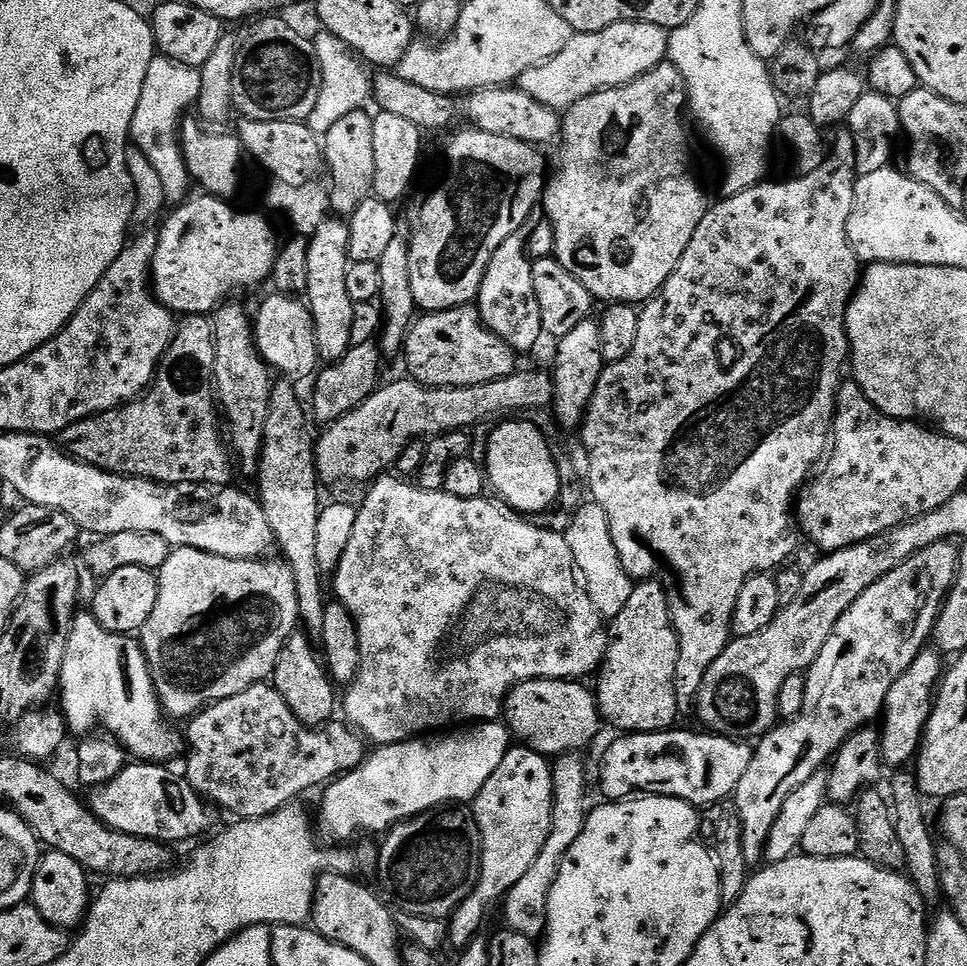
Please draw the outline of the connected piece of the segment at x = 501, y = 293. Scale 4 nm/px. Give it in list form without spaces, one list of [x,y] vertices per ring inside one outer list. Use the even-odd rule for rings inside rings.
[[[531,227],[519,228],[498,250],[494,250],[494,258],[490,258],[490,266],[486,266],[486,274],[482,278],[482,286],[477,294],[474,307],[480,312],[485,326],[502,342],[512,347],[517,354],[532,352],[544,333],[542,326],[542,310],[538,310],[538,298],[534,298],[534,263],[528,255],[528,239]]]

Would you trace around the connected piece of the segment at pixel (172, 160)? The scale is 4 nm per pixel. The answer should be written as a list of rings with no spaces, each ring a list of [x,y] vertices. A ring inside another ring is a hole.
[[[157,54],[155,58],[150,62],[150,70],[146,70],[146,82],[142,82],[142,94],[138,98],[138,110],[134,110],[134,122],[132,123],[132,134],[130,137],[131,143],[136,145],[138,149],[142,150],[143,154],[146,154],[146,159],[154,166],[155,171],[159,175],[159,179],[163,183],[163,189],[165,190],[165,198],[167,203],[172,206],[179,206],[189,199],[190,193],[194,188],[194,181],[190,173],[188,173],[188,167],[184,161],[184,151],[180,145],[180,126],[182,121],[189,115],[188,107],[191,109],[195,105],[196,100],[202,94],[202,74],[200,69],[191,68],[190,66],[182,66],[182,62],[174,62],[170,58]]]

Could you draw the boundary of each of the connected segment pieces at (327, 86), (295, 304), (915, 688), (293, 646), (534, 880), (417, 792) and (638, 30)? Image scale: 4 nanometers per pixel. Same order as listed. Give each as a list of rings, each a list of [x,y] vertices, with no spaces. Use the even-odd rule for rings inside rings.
[[[323,30],[317,33],[317,36],[314,36],[314,43],[322,74],[322,90],[318,94],[318,106],[310,110],[306,123],[316,137],[323,138],[330,130],[330,126],[338,122],[338,118],[346,118],[346,114],[361,111],[365,107],[364,103],[369,103],[372,95],[372,80],[370,75],[368,76],[369,69],[357,59],[351,48],[344,45],[334,34]]]
[[[271,294],[254,312],[256,349],[273,373],[295,382],[307,376],[316,376],[321,363],[318,342],[314,338],[314,318],[303,299],[294,296]]]
[[[925,647],[918,658],[890,686],[890,694],[886,694],[882,721],[884,728],[879,729],[880,733],[880,755],[889,769],[900,770],[904,764],[913,759],[920,751],[920,745],[924,739],[924,728],[928,725],[928,719],[932,713],[934,693],[942,679],[942,667],[940,668],[941,653],[935,647]]]
[[[303,631],[293,632],[292,637],[284,643],[270,680],[278,694],[285,699],[286,705],[290,706],[290,710],[303,724],[321,726],[337,715],[338,692],[336,696],[334,681],[325,667],[317,645],[312,643]]]
[[[565,754],[552,764],[552,825],[550,836],[546,838],[546,846],[534,858],[534,866],[518,878],[518,882],[508,892],[502,901],[504,920],[511,931],[526,934],[533,938],[543,937],[545,922],[545,904],[548,901],[550,886],[558,872],[558,866],[566,850],[574,844],[574,838],[582,832],[586,807],[584,795],[588,792],[588,780],[584,777],[584,764],[579,755]]]
[[[476,722],[471,726],[460,726],[455,730],[445,731],[443,734],[432,734],[427,738],[413,738],[404,740],[401,744],[385,744],[375,749],[376,753],[368,754],[364,757],[362,764],[349,772],[339,775],[336,779],[323,789],[324,797],[320,800],[320,824],[318,820],[318,832],[321,837],[329,836],[332,842],[348,842],[344,840],[352,840],[360,831],[364,832],[380,832],[387,833],[389,828],[393,828],[398,822],[409,820],[412,816],[417,816],[419,812],[426,812],[430,808],[439,808],[441,806],[451,805],[453,802],[471,802],[475,800],[476,795],[482,790],[482,786],[486,786],[486,778],[490,778],[490,774],[494,774],[494,770],[498,770],[498,766],[502,763],[502,758],[506,758],[509,748],[513,747],[514,737],[508,730],[507,724],[503,722]]]
[[[618,22],[614,26],[606,26],[606,30],[597,32],[578,32],[573,34],[570,42],[554,58],[526,70],[520,75],[518,87],[546,108],[553,108],[558,114],[574,107],[582,98],[590,98],[590,94],[598,94],[607,88],[617,88],[623,84],[634,82],[642,74],[654,70],[665,63],[668,55],[669,33],[665,29],[646,22]]]

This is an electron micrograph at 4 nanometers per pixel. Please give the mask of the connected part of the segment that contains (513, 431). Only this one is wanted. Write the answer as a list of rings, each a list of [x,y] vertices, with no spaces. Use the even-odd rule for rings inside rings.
[[[508,418],[496,429],[491,429],[488,438],[488,455],[486,457],[486,480],[497,492],[503,503],[507,504],[517,514],[532,514],[528,512],[544,512],[560,496],[560,468],[552,457],[552,448],[548,440],[531,424],[528,418]]]

